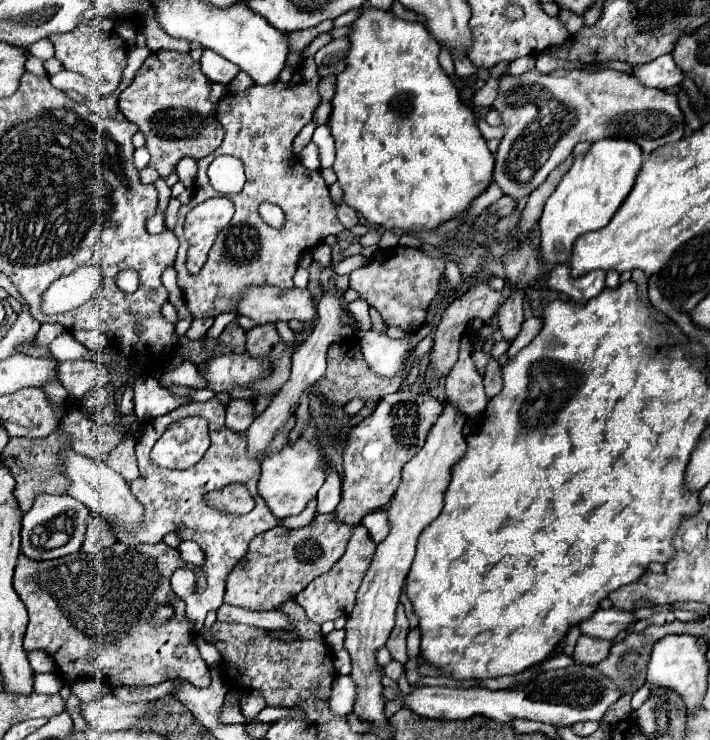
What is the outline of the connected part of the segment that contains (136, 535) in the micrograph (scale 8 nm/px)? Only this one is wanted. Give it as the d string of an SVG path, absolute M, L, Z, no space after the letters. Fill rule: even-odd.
M213 397L206 402L192 402L166 415L162 415L162 417L144 421L142 423L142 435L136 441L136 457L138 457L140 475L132 483L128 483L128 487L130 487L132 495L136 497L136 501L144 507L144 515L134 525L132 531L128 531L120 523L110 523L112 525L112 531L116 533L116 539L120 543L126 543L126 545L158 543L158 541L162 541L162 537L166 533L176 533L182 541L194 541L194 543L200 545L200 549L204 553L202 571L206 575L206 589L198 597L194 597L194 599L188 597L186 599L186 601L190 601L190 603L186 603L186 617L188 617L188 623L190 623L192 633L202 631L206 613L208 611L216 611L224 603L222 597L224 597L226 575L246 555L248 543L256 535L266 533L268 529L272 529L272 527L278 525L278 519L272 515L272 511L268 511L266 503L262 501L262 497L260 497L260 493L256 489L256 483L260 479L260 463L262 463L262 459L266 455L278 453L286 445L289 439L289 433L292 431L294 423L296 423L296 419L290 417L288 423L274 437L276 443L270 443L260 457L250 457L248 455L246 433L236 433L236 431L226 429L224 415L226 415L226 405L218 397ZM190 415L192 417L201 416L204 419L208 419L211 445L204 454L204 457L194 467L190 467L186 471L170 471L170 469L160 469L160 467L152 465L148 455L150 455L150 449L154 447L156 439L162 437L164 429L170 423L174 423L174 421ZM230 483L242 483L242 485L246 485L248 491L252 493L254 501L256 501L256 507L248 515L244 515L244 517L232 517L232 515L220 513L220 511L216 511L212 507L206 507L206 503L204 503L204 495L208 491L222 489L224 485L230 485Z

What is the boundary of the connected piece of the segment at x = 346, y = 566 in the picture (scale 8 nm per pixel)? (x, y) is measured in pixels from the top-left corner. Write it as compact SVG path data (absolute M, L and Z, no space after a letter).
M356 525L352 529L352 539L348 541L346 553L340 557L340 561L328 573L316 577L302 593L296 595L296 603L304 607L310 621L322 625L324 621L334 621L338 615L348 615L352 611L356 591L362 583L362 577L373 559L376 548L377 544L370 539L368 529L364 525Z

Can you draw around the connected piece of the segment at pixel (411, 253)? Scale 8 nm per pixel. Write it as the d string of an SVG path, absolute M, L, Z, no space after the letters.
M410 247L378 249L368 265L350 273L350 287L368 305L376 307L388 327L400 327L406 333L416 331L426 319L426 309L440 291L446 261L428 257L424 251Z

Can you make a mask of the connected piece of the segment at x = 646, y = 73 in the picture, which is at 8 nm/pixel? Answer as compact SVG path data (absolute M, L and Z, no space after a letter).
M672 53L662 55L660 59L650 61L648 65L638 65L632 71L646 87L656 89L670 89L682 83L684 73L678 69L678 65L672 59Z

